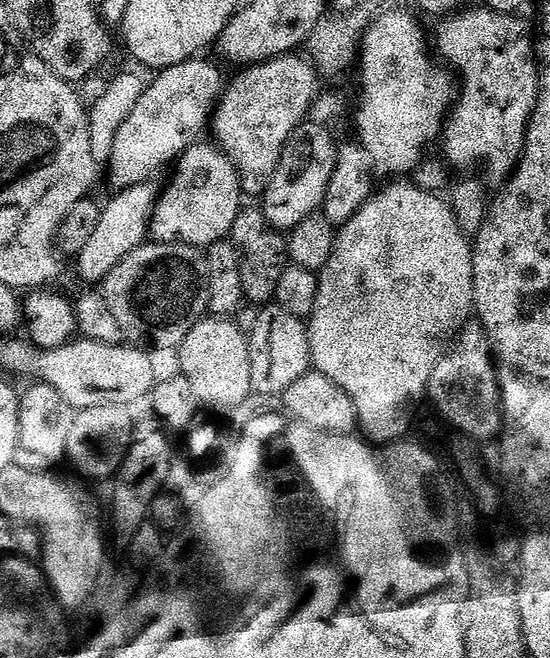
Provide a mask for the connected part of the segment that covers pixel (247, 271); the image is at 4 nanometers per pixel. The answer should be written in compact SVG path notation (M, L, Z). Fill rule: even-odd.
M241 207L230 233L234 250L238 250L238 271L242 278L242 294L252 306L268 306L276 299L278 278L282 278L288 267L288 242L283 231L270 226L259 207Z

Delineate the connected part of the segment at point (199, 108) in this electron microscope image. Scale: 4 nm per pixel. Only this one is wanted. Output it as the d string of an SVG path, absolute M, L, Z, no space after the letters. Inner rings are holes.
M193 58L163 69L153 84L145 87L142 98L130 110L130 118L122 122L118 138L106 165L113 189L146 184L155 172L171 165L187 148L201 139L209 127L216 105L226 87L226 76L216 64L205 58Z

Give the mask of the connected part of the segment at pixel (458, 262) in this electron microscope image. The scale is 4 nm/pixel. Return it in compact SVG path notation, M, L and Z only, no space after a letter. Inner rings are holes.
M404 182L379 189L352 221L339 229L330 262L319 273L318 302L306 324L311 367L350 394L354 410L358 410L359 431L376 446L407 437L416 403L425 399L434 366L474 312L469 237L458 230L451 208L439 195L424 192L412 182L400 183Z

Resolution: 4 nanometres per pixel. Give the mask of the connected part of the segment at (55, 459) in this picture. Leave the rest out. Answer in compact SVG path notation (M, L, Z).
M39 382L22 392L18 410L18 446L14 450L13 465L35 472L52 472L66 460L66 438L70 435L70 422L74 409L64 401L54 386Z

